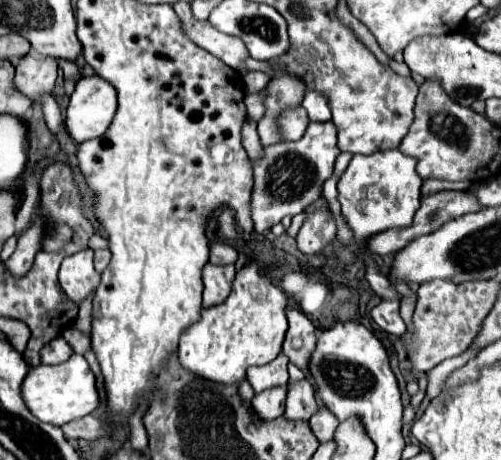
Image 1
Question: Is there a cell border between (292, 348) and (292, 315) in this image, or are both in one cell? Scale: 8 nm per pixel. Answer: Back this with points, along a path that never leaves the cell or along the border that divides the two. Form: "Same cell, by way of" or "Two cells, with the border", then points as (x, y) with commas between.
Same cell, by way of (288, 344), (292, 333)

